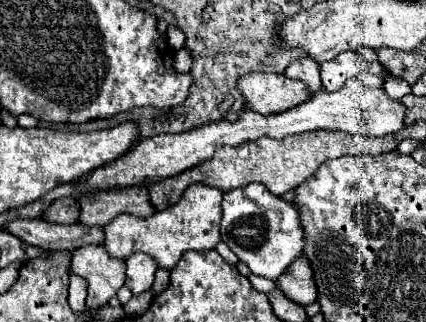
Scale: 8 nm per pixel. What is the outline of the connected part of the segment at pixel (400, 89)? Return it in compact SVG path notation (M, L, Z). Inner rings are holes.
M388 76L388 78L386 78L384 90L386 90L386 94L388 94L390 98L394 98L394 100L400 100L402 96L410 94L410 86L408 86L404 80L398 80L396 76Z

